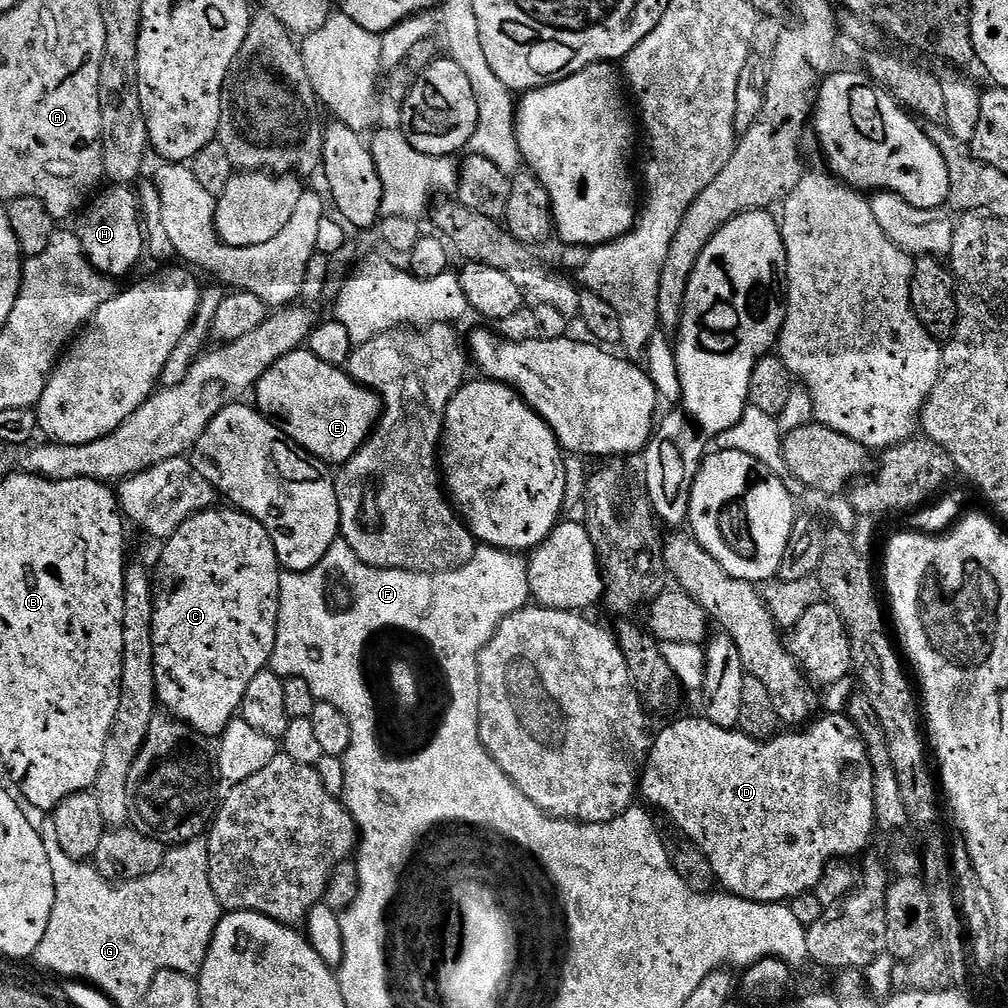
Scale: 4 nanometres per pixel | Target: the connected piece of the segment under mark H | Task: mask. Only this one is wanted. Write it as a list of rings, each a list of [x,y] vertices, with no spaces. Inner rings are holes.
[[[113,184],[108,188],[102,196],[97,195],[77,217],[74,231],[84,256],[96,270],[110,278],[121,278],[137,264],[140,256],[143,257],[144,234],[133,189],[129,185]]]

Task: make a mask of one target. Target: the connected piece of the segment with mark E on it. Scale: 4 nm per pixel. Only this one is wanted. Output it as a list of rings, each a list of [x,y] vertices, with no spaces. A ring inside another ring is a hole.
[[[297,350],[279,357],[257,381],[254,387],[255,394],[254,404],[260,413],[279,424],[289,440],[293,440],[311,456],[315,456],[328,466],[343,466],[348,463],[375,428],[382,411],[380,398],[371,388],[357,384],[343,367],[322,362],[322,358],[307,350]]]

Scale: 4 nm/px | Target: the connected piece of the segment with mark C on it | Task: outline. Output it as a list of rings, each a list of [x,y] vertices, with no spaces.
[[[213,506],[203,512],[196,512],[178,530],[171,533],[163,541],[164,549],[160,552],[160,565],[154,568],[154,595],[152,597],[152,664],[154,666],[154,678],[156,679],[157,701],[166,703],[172,707],[172,712],[180,720],[185,720],[187,727],[201,737],[219,737],[225,726],[239,713],[240,703],[246,694],[246,686],[254,678],[254,674],[265,671],[269,667],[276,641],[276,619],[279,614],[279,578],[282,573],[282,565],[276,557],[274,542],[268,537],[268,531],[245,512],[241,512],[232,506],[220,508]]]

